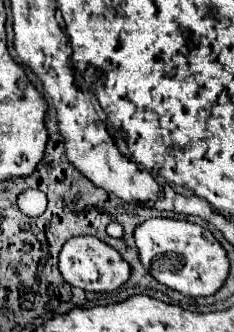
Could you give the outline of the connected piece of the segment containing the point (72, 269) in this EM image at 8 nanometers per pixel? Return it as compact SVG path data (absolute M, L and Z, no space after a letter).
M79 236L79 238L67 240L59 254L58 268L71 286L77 286L89 292L111 292L121 284L125 284L129 278L129 264L119 256L117 250L97 240L95 236Z

